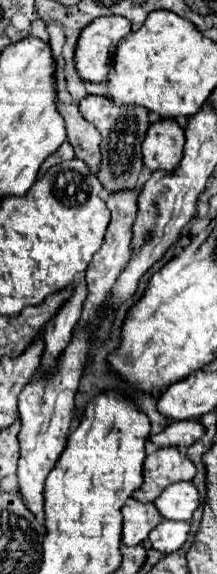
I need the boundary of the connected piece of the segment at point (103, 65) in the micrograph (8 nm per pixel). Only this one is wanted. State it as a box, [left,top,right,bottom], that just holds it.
[74,17,130,83]

